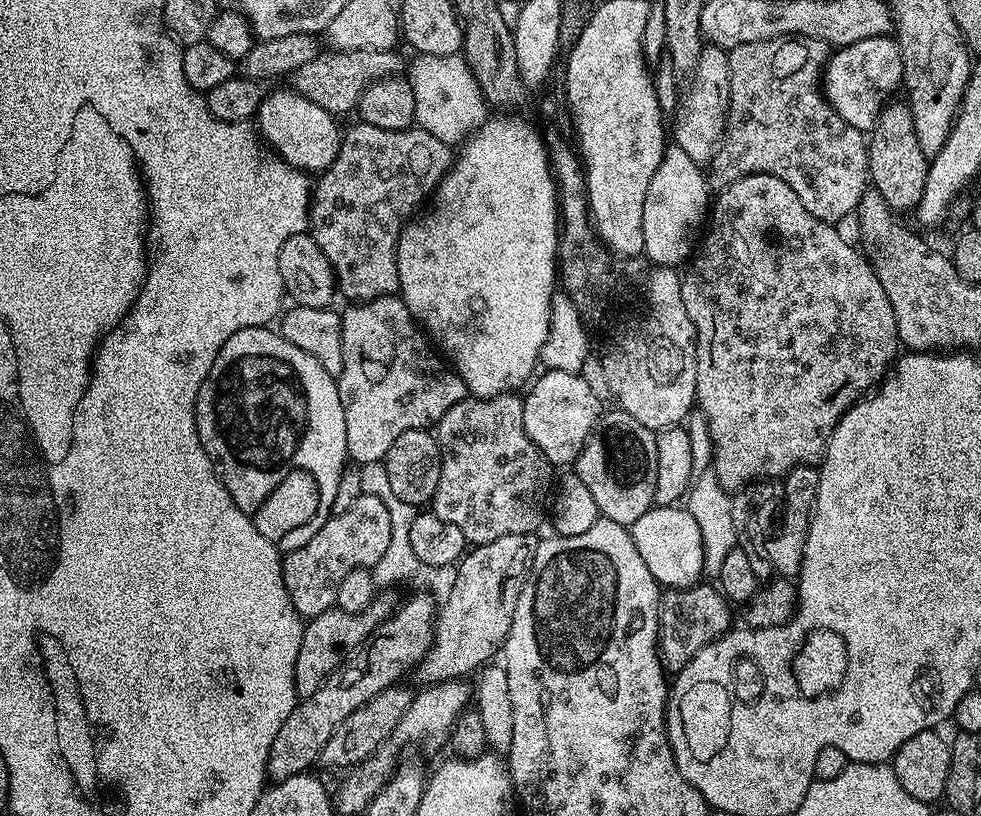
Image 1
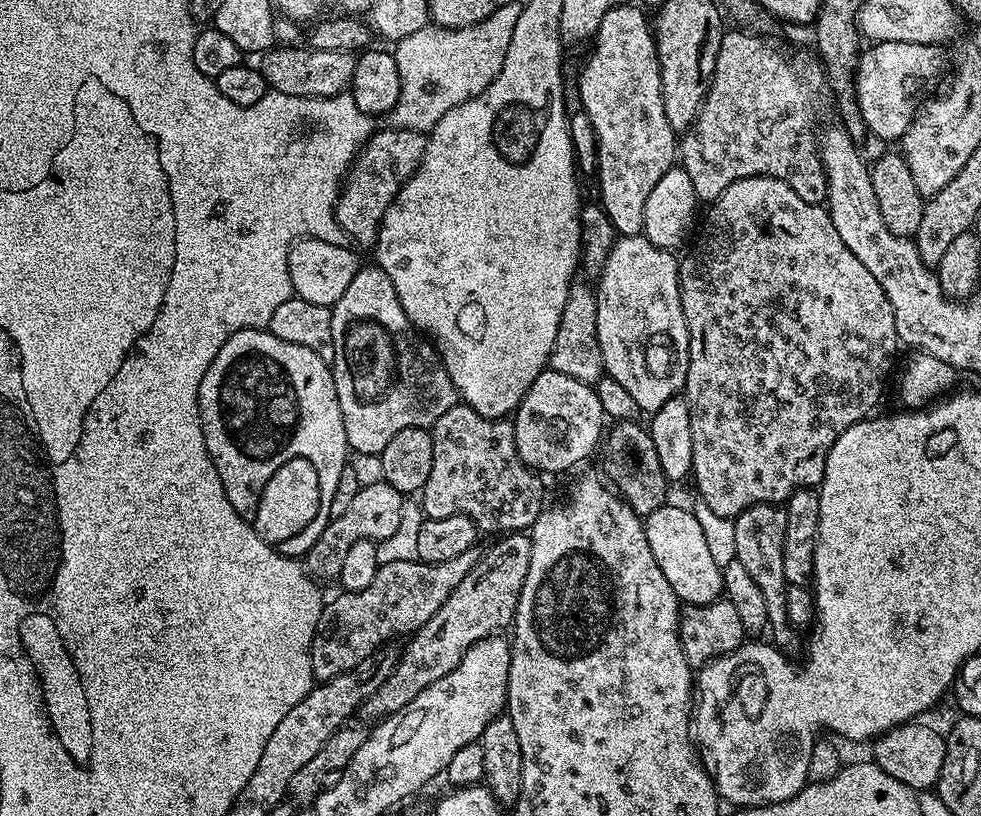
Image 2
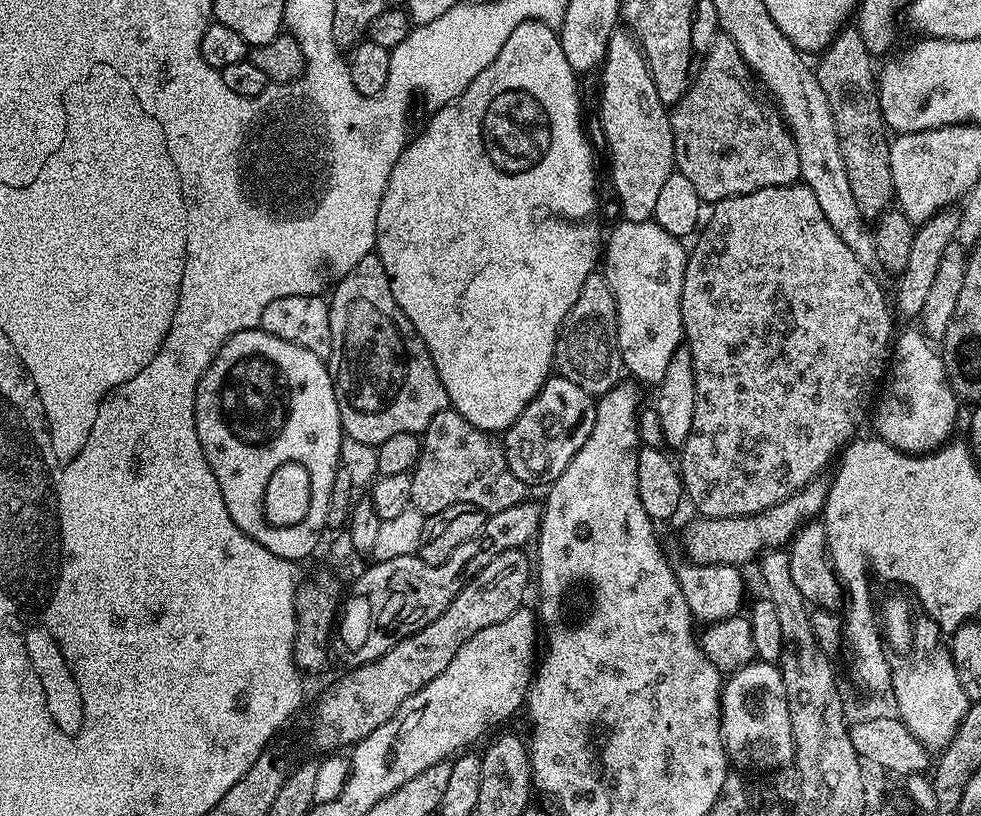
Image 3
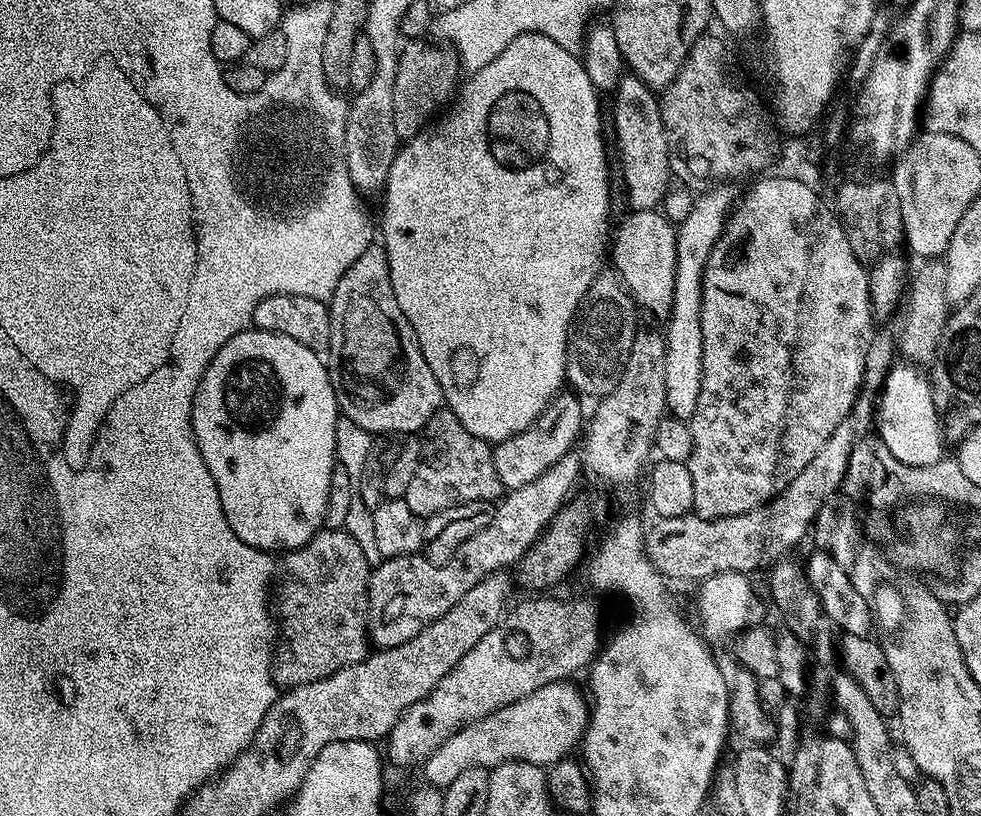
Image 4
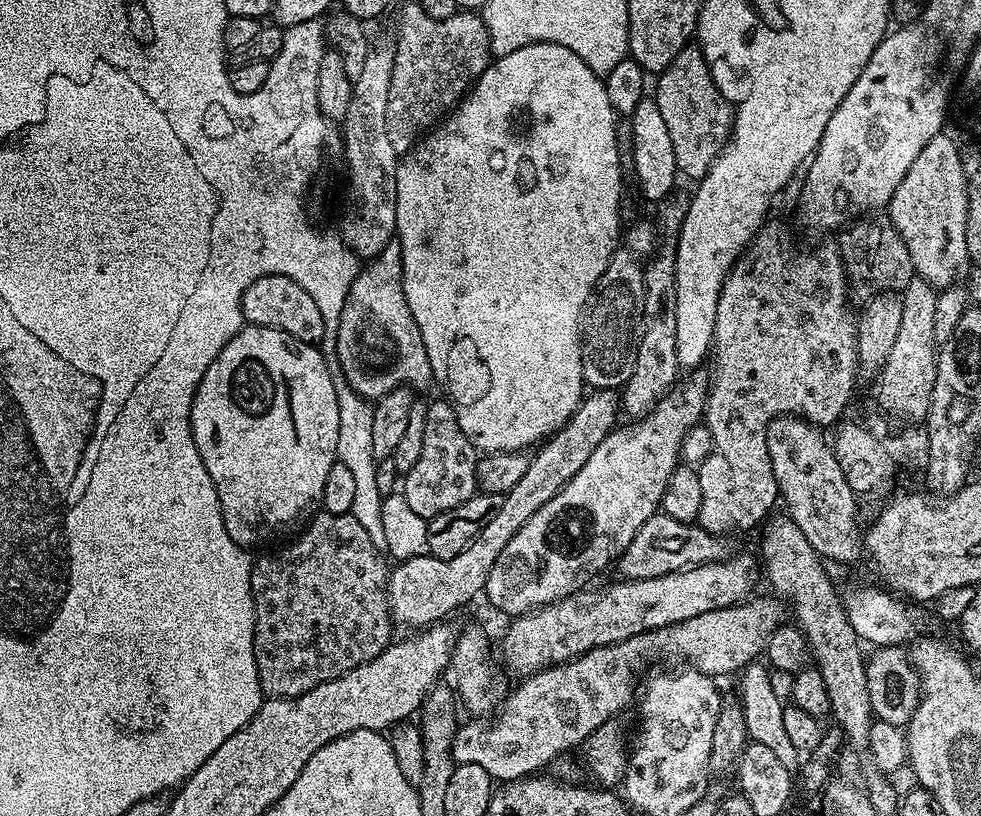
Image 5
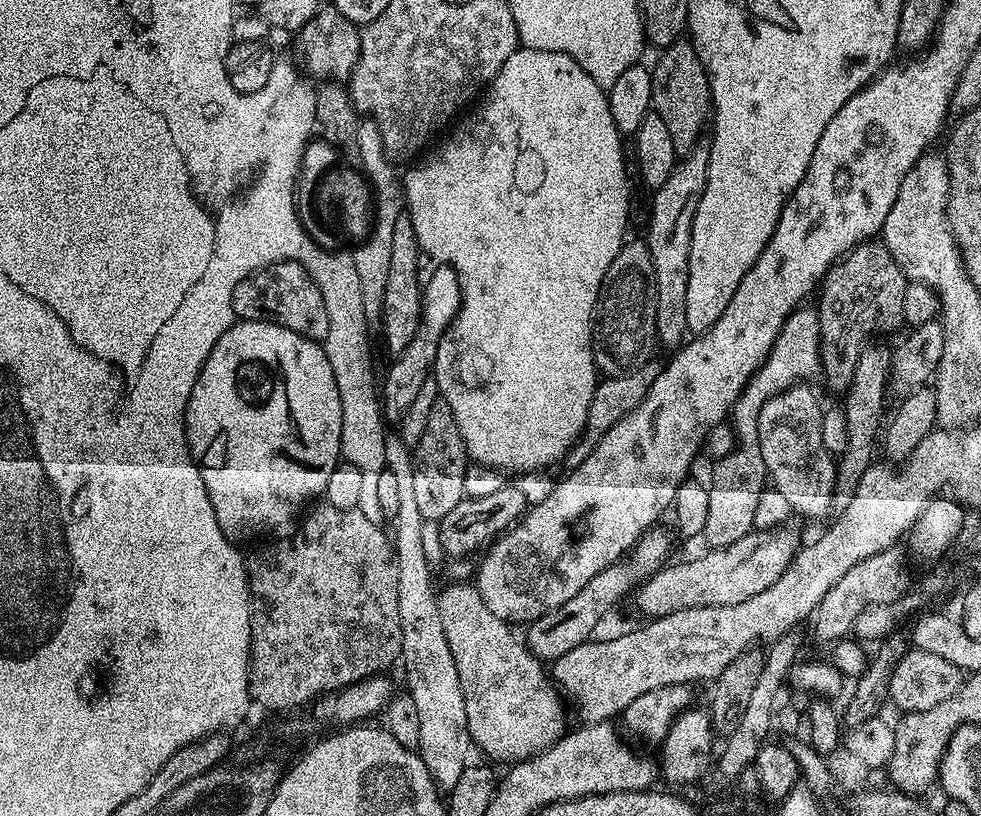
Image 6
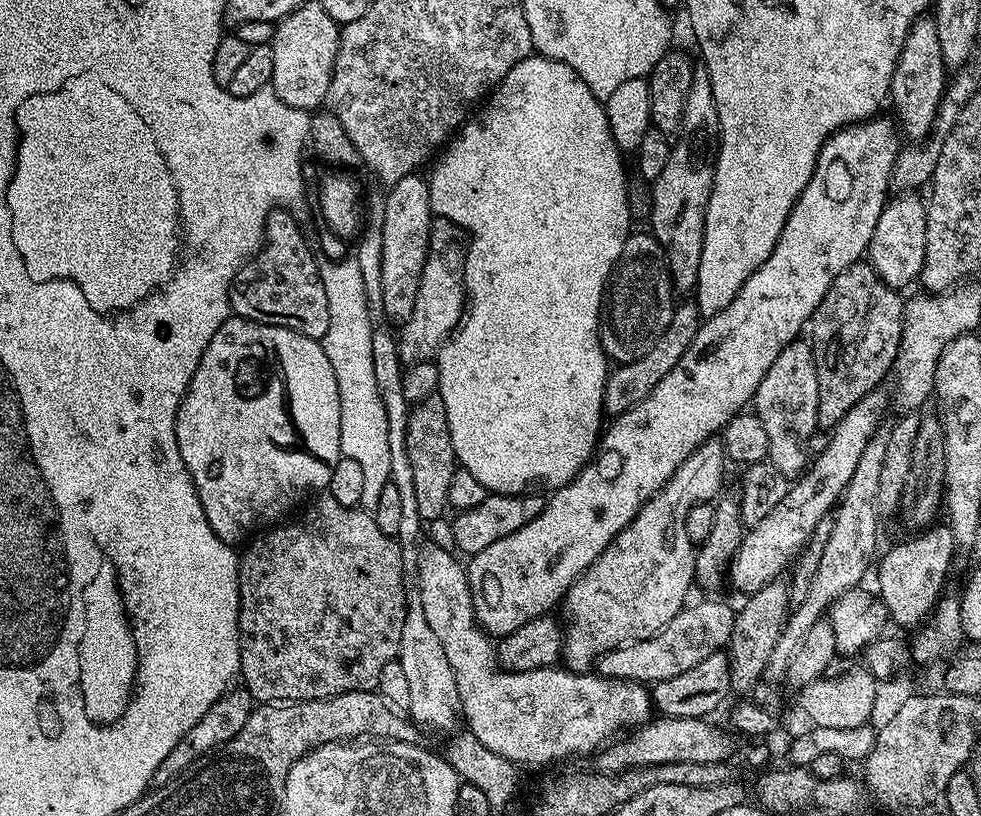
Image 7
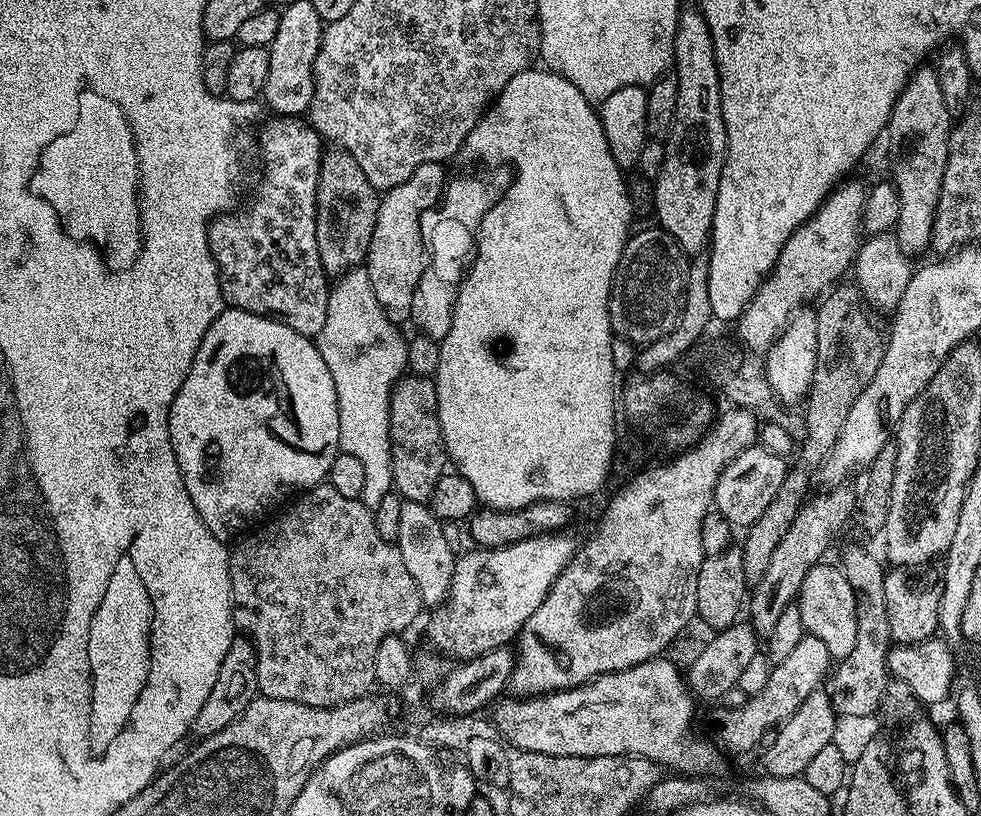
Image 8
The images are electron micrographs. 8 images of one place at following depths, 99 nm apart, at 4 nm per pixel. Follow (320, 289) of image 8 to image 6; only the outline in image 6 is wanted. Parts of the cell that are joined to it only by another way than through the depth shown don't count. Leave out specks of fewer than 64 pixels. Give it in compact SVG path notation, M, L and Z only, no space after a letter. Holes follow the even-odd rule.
M284 260L281 264L271 264L268 268L259 268L252 272L238 286L234 286L232 309L236 320L261 320L282 326L286 330L294 330L294 334L304 336L308 340L323 342L326 330L330 330L330 318L326 318L326 302L322 302L322 294L318 286L310 278L310 274L295 260Z

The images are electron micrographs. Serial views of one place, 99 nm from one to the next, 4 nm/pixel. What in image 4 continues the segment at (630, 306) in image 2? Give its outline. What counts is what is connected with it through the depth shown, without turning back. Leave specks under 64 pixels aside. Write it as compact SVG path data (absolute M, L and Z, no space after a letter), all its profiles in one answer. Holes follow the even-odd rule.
M651 208L650 210L632 210L629 211L629 216L621 222L620 225L615 225L614 231L610 236L610 264L614 269L617 276L624 281L628 288L628 293L632 295L633 300L636 302L637 309L649 312L652 316L660 316L660 318L667 317L668 313L672 310L672 299L674 298L674 270L676 269L676 230L677 225L669 220L663 211Z

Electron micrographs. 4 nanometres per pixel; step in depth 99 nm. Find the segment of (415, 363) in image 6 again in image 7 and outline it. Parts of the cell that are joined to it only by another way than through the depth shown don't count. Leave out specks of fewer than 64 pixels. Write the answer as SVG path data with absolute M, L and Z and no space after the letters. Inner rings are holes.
M463 247L442 248L429 259L424 267L422 282L419 283L418 299L410 319L401 325L397 344L401 363L414 364L418 361L433 359L441 344L454 332L464 312L464 257Z

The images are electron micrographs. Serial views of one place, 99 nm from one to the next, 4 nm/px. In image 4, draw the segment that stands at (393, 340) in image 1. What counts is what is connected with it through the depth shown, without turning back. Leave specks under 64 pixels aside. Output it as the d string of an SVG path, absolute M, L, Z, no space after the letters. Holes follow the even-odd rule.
M374 242L361 256L354 261L354 266L342 274L342 282L338 282L338 290L334 290L332 299L328 304L328 313L330 314L330 342L326 353L326 363L328 365L328 377L334 386L336 395L336 407L339 415L343 419L354 422L356 426L362 426L362 430L373 434L379 432L408 432L404 434L419 433L434 418L438 409L445 407L442 386L438 386L438 378L434 378L434 370L430 370L426 363L426 354L422 354L422 346L418 346L418 334L414 334L414 326L406 322L406 314L402 314L402 306L398 306L398 298L394 298L394 286L390 286L390 266L386 258L386 250L383 243Z

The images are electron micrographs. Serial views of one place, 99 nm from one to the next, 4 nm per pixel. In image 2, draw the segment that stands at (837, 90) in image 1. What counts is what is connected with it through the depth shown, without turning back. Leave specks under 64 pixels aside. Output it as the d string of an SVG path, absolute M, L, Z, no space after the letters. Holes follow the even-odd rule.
M914 42L873 43L861 51L860 60L856 64L856 101L864 127L871 135L873 132L880 140L899 141L929 95L928 88L934 87L944 72L944 56L940 52L941 49L935 44Z

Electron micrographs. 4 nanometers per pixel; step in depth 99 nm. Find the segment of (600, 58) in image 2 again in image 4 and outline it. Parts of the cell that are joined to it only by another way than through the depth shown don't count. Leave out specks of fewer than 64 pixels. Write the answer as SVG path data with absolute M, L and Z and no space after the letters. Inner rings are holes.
M624 74L615 90L614 99L616 109L612 112L612 124L616 127L616 148L620 151L620 172L624 175L628 200L635 210L659 209L674 177L668 161L668 143L657 93L645 86L637 76Z

